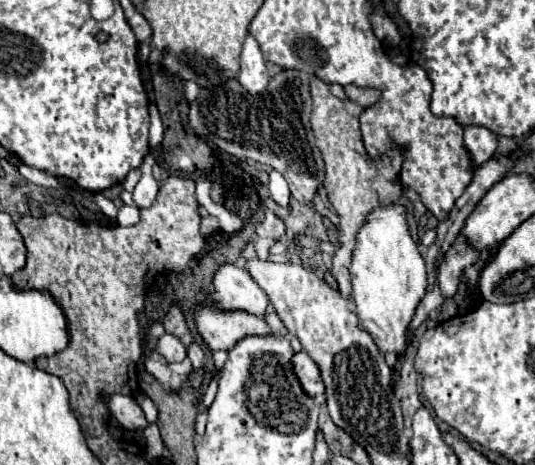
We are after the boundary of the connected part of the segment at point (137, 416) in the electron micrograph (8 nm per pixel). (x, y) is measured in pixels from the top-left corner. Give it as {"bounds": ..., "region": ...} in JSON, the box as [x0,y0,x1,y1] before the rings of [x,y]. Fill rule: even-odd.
{"bounds":[110,395,148,431],"region":[[[112,395],[110,397],[110,413],[118,419],[118,423],[130,431],[134,429],[144,429],[148,421],[144,419],[144,411],[140,405],[134,401],[134,397],[128,395]]]}

